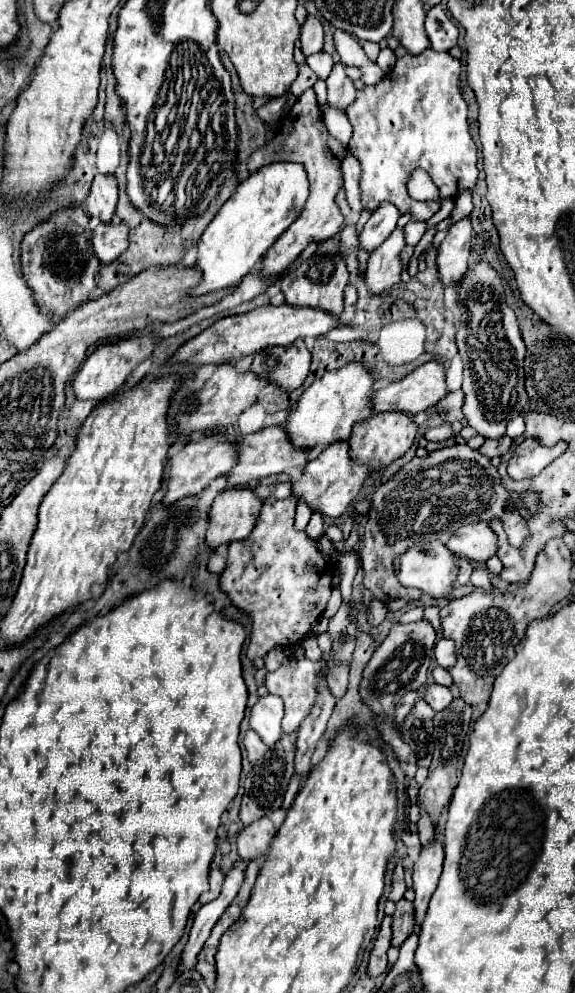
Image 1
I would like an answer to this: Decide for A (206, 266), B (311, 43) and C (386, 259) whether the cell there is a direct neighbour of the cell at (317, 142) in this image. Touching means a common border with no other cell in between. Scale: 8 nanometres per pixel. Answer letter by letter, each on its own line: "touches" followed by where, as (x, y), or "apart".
A: touches (305, 200)
B: apart
C: apart

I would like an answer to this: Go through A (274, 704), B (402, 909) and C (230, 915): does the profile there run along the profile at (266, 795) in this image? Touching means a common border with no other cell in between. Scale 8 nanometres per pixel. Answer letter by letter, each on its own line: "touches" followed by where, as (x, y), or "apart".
A: touches (277, 740)
B: apart
C: apart

